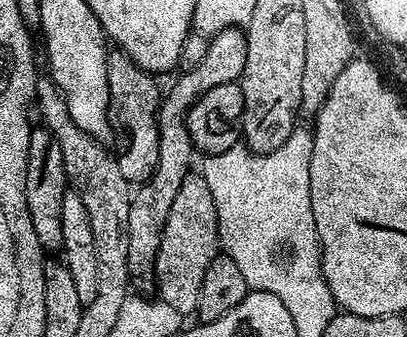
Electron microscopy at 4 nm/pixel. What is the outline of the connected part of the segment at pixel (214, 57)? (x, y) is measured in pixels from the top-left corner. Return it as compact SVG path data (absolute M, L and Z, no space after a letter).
M226 27L221 33L210 36L205 61L197 69L182 72L179 80L171 87L171 92L162 96L159 104L159 148L155 174L145 183L138 184L137 190L130 196L128 221L128 273L134 286L143 293L150 292L155 282L155 262L157 249L161 249L161 233L165 233L165 221L169 221L169 209L173 209L173 200L181 190L181 181L192 174L191 158L197 155L195 144L187 128L187 110L209 89L217 85L238 83L245 69L247 52L247 32L243 27Z

